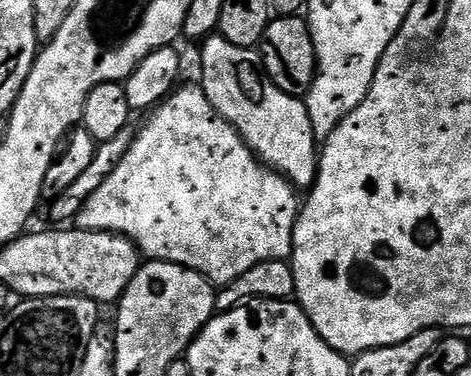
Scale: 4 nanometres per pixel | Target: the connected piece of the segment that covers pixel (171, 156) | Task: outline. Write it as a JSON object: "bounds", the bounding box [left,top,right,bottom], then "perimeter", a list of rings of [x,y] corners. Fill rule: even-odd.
{"bounds":[91,85,299,285],"perimeter":[[[200,85],[178,86],[173,94],[167,96],[162,103],[153,108],[146,119],[149,120],[142,125],[141,131],[139,127],[139,130],[134,134],[131,149],[127,149],[123,161],[119,161],[116,169],[106,177],[105,184],[91,196],[91,207],[97,210],[97,216],[91,223],[92,230],[111,231],[119,235],[126,235],[127,238],[136,243],[138,251],[146,260],[161,259],[164,263],[183,265],[187,269],[198,271],[203,278],[214,285],[224,285],[235,281],[239,277],[243,277],[243,273],[247,273],[247,269],[255,269],[255,265],[259,265],[263,261],[288,260],[292,256],[293,226],[296,225],[299,214],[298,192],[289,180],[262,164],[250,147],[243,142],[241,134],[216,111],[211,105],[211,101],[207,101],[205,90]]]}

